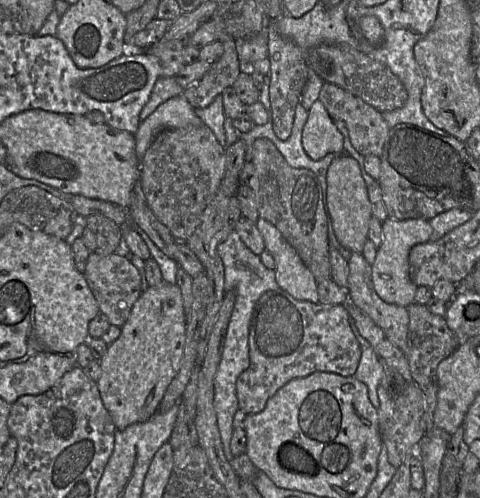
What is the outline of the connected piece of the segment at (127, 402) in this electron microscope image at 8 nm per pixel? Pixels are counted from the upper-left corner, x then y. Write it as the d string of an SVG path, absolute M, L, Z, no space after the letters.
M163 282L160 286L149 287L134 303L121 334L108 346L99 360L102 374L97 380L102 402L109 412L118 431L129 425L147 421L159 408L167 387L180 370L186 344L186 315L180 288L175 284Z

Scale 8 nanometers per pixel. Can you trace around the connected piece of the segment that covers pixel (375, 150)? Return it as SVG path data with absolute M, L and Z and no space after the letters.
M325 82L320 89L318 100L334 121L342 121L346 124L350 141L357 152L363 156L381 157L390 127L380 111L343 88Z

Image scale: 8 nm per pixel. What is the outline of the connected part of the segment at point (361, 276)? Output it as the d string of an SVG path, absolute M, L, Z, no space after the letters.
M351 253L346 293L351 305L363 311L403 353L407 346L409 314L406 307L388 304L375 292L371 265L362 253Z

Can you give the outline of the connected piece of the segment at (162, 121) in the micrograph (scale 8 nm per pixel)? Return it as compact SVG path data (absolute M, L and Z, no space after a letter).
M179 95L170 98L160 104L153 113L151 113L146 119L141 121L135 134L136 155L139 161L141 161L147 149L160 132L168 129L203 125L203 121L195 114L194 109L195 108L191 106L191 104L187 101L186 98L184 98L182 95Z

